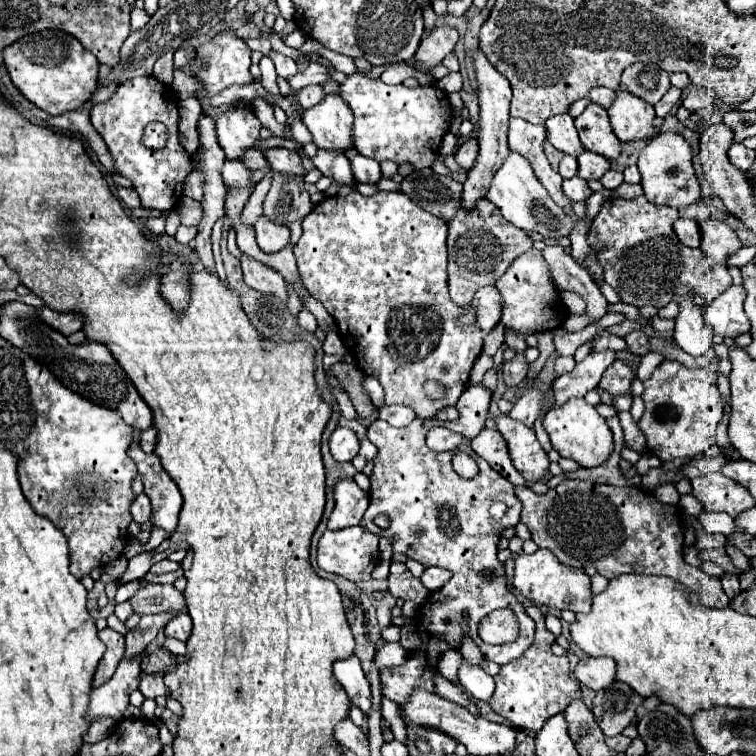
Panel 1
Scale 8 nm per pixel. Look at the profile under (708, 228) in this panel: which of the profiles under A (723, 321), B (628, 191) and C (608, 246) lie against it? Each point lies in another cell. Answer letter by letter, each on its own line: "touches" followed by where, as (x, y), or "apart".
A: apart
B: apart
C: touches (710, 258)

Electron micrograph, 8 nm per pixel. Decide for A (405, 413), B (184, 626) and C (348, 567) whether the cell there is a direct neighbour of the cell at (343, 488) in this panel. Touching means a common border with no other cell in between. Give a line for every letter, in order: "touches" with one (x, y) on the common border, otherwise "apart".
A: apart
B: apart
C: touches (343, 528)

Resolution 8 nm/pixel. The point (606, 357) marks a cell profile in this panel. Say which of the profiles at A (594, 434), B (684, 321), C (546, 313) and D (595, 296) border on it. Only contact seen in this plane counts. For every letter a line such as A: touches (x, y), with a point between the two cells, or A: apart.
A: touches (568, 400)
B: apart
C: apart
D: apart

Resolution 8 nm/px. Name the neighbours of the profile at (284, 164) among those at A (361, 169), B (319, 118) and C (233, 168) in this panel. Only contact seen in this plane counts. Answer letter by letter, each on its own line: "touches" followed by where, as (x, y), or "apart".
A: apart
B: apart
C: apart

